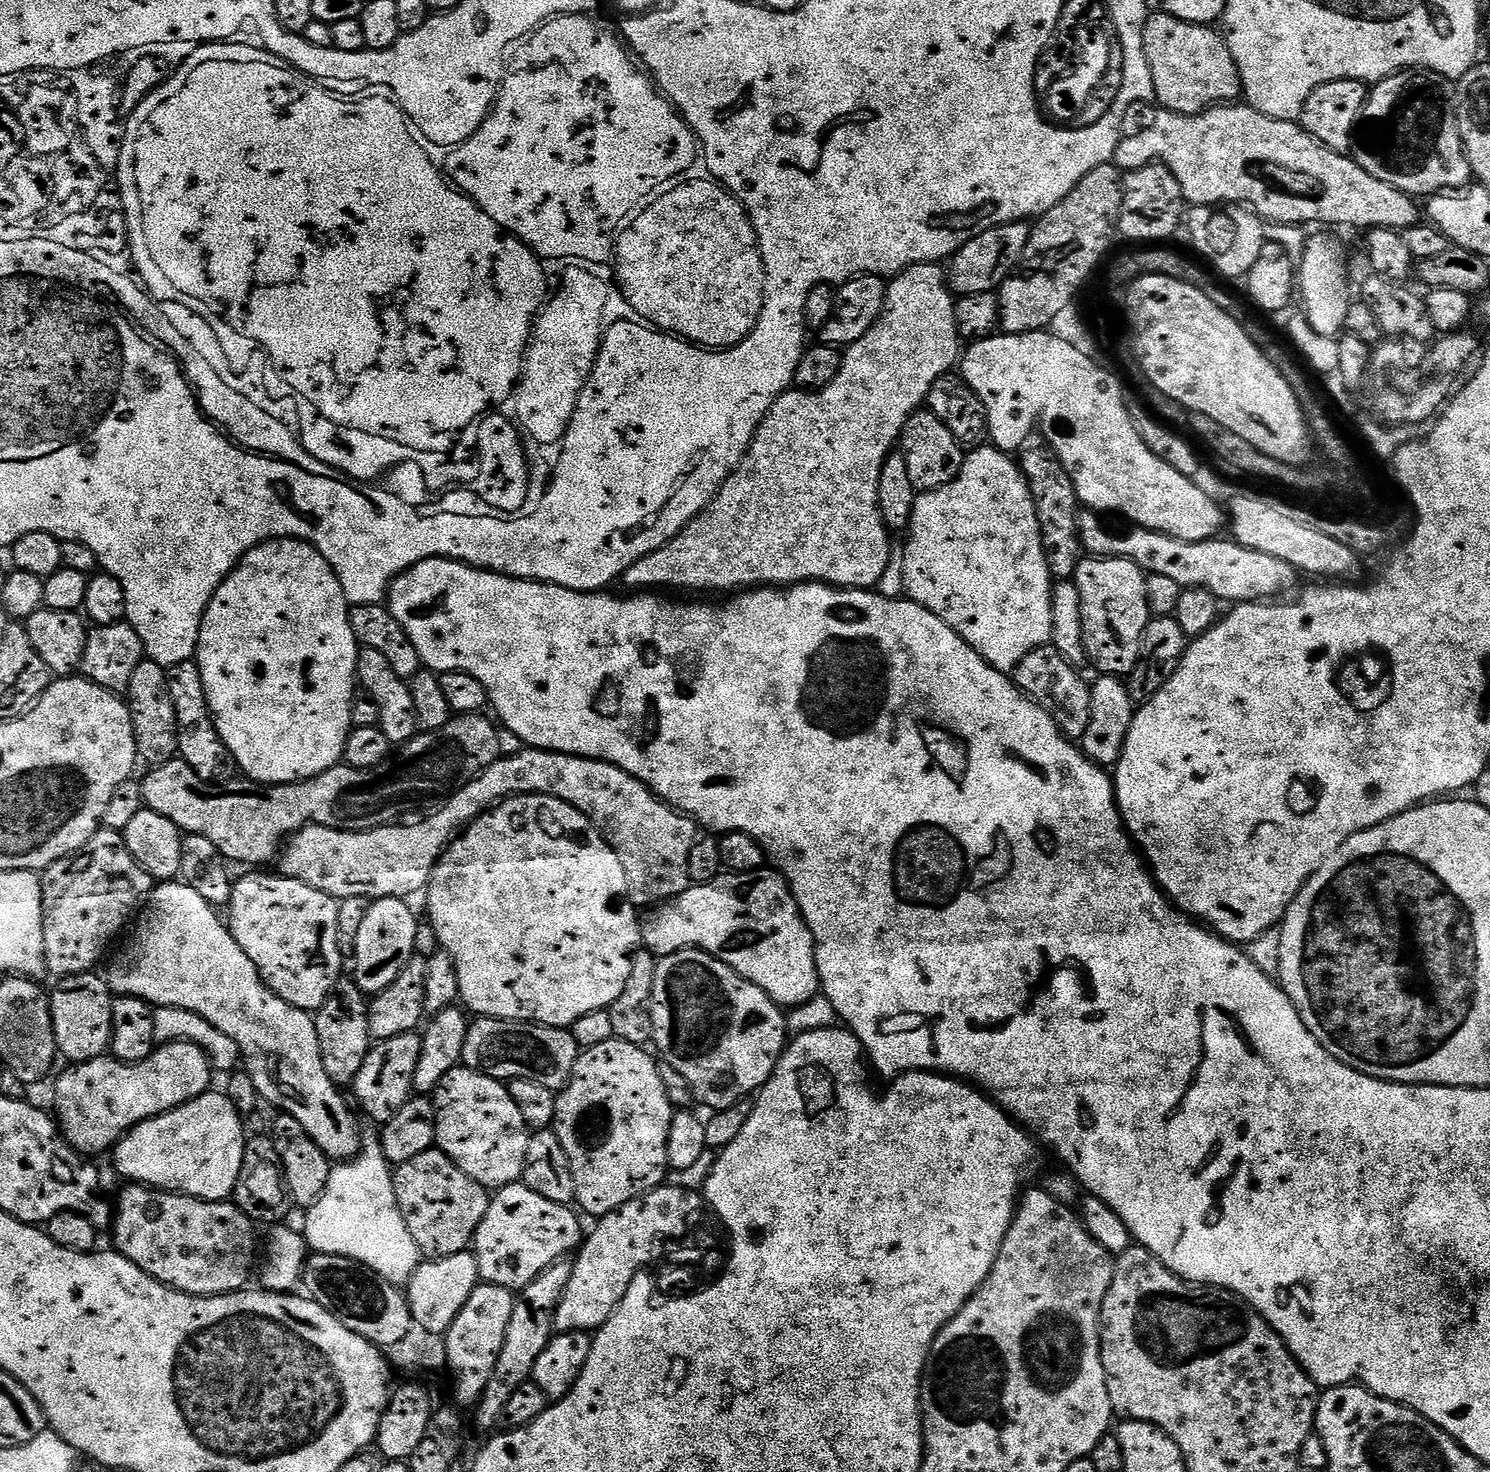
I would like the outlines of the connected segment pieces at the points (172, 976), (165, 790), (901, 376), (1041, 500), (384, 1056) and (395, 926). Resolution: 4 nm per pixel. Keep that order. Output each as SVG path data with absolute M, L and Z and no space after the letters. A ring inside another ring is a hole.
M160 882L152 889L152 893L148 895L146 903L143 905L144 921L136 928L136 933L132 936L132 941L128 944L128 949L109 966L106 971L106 979L108 989L116 996L133 996L139 1000L144 1000L147 1004L151 1004L156 1008L181 1008L182 1010L190 1010L196 1012L202 1018L206 1018L218 1030L222 1030L222 1034L226 1034L230 1038L234 1038L234 1042L238 1042L240 1047L240 1055L242 1057L243 1067L247 1074L253 1079L256 1091L259 1095L265 1096L278 1108L281 1113L298 1118L298 1122L302 1122L302 1130L306 1130L306 1134L310 1134L310 1138L314 1138L316 1145L327 1154L329 1161L343 1162L351 1160L360 1150L361 1129L356 1129L356 1120L352 1117L352 1112L348 1109L346 1101L340 1097L341 1089L337 1084L327 1077L326 1070L323 1069L322 1054L319 1050L318 1034L315 1032L315 1019L309 1013L303 1012L301 1008L290 1006L290 1002L286 1002L282 998L278 998L278 994L268 987L266 981L258 974L258 970L254 966L254 962L250 962L250 958L246 958L246 950L242 950L242 946L238 946L238 942L232 936L232 930L228 927L223 919L216 917L217 909L210 902L206 902L206 898L202 898L202 894L198 894L198 890L194 890L189 884L183 882Z
M484 714L453 715L446 726L433 732L421 731L413 740L399 745L386 762L373 768L352 768L341 762L314 778L299 780L293 784L260 784L247 778L233 778L222 784L207 784L205 780L198 778L198 774L194 774L185 760L177 758L155 765L149 771L152 773L143 777L140 789L147 808L162 814L162 818L170 818L170 822L180 827L181 833L210 838L210 842L218 846L225 860L252 864L248 866L268 866L264 864L271 860L273 863L279 857L288 837L308 824L337 828L343 832L365 832L399 821L403 812L416 812L419 808L428 807L431 809L437 802L447 800L474 777L484 773L502 755L500 736L496 733L497 725L492 725L486 717Z
M939 263L935 264L911 264L909 268L905 268L903 272L899 273L887 285L887 292L885 294L884 309L881 310L881 314L876 322L870 326L870 330L863 334L862 338L858 338L853 344L849 344L848 347L843 349L842 355L844 361L840 367L840 373L838 378L834 378L834 382L830 382L830 386L821 388L819 390L789 390L782 393L780 397L774 402L774 406L767 414L764 415L764 420L758 427L756 427L756 433L752 439L751 444L748 445L748 452L740 460L738 467L734 468L732 472L724 477L724 485L716 492L716 497L710 500L705 508L694 516L692 520L684 525L684 529L681 532L677 532L676 536L672 540L666 542L666 546L662 546L658 550L654 550L654 554L646 554L642 558L638 558L638 562L634 562L634 566L630 566L622 574L622 584L625 584L625 589L628 590L668 590L664 588L685 588L688 592L724 592L720 594L736 594L741 590L751 590L761 586L791 586L793 584L803 584L805 582L819 582L821 584L831 584L838 588L867 588L869 590L875 589L879 585L882 574L886 574L886 566L890 562L890 554L894 547L893 537L888 531L888 527L884 525L884 519L880 513L880 507L878 506L878 478L882 478L882 466L886 462L888 455L897 447L901 434L904 432L906 422L914 415L915 412L921 411L922 405L927 401L930 394L930 386L934 386L934 382L938 378L949 375L957 367L958 361L962 356L962 341L960 338L960 331L956 325L956 300L954 299L954 293L951 288L948 287L948 278L945 269L941 267Z
M1047 446L1032 447L1025 447L1019 453L1018 463L1021 472L1028 480L1034 498L1034 510L1038 514L1038 526L1042 534L1046 562L1056 580L1070 580L1075 577L1082 559L1080 531L1078 530L1078 518L1082 505L1066 466L1060 464L1055 452Z
M416 1032L398 1034L398 1038L373 1043L366 1054L365 1062L354 1081L356 1100L360 1108L380 1126L388 1123L406 1102L412 1099L414 1070L418 1070L418 1058L422 1054L422 1039Z
M387 896L384 900L373 900L367 906L368 913L356 928L356 974L355 985L365 994L375 994L386 990L398 974L417 955L416 930L418 919L412 913L407 899Z

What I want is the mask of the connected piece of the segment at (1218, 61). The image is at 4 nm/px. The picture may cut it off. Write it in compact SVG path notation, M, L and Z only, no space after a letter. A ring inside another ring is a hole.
M1152 12L1144 27L1144 49L1146 62L1150 62L1150 74L1154 78L1155 103L1160 104L1161 109L1196 116L1217 104L1235 101L1241 95L1238 66L1230 54L1227 40L1215 27L1191 24L1165 12Z

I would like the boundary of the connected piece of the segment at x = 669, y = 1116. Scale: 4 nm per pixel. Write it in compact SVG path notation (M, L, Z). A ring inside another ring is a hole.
M615 1038L581 1051L572 1077L556 1098L554 1131L566 1158L576 1187L575 1203L581 1204L592 1218L618 1210L626 1202L661 1187L669 1175L668 1140L674 1125L674 1109L666 1098L657 1061L647 1056L639 1044Z

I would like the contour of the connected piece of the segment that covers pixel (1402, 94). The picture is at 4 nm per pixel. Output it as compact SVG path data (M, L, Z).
M1401 70L1393 76L1387 76L1385 80L1375 81L1364 102L1364 109L1356 119L1350 156L1351 152L1356 159L1353 160L1355 167L1366 170L1366 174L1378 178L1378 182L1386 182L1413 198L1427 198L1449 190L1464 190L1474 180L1456 117L1453 85L1436 72Z

